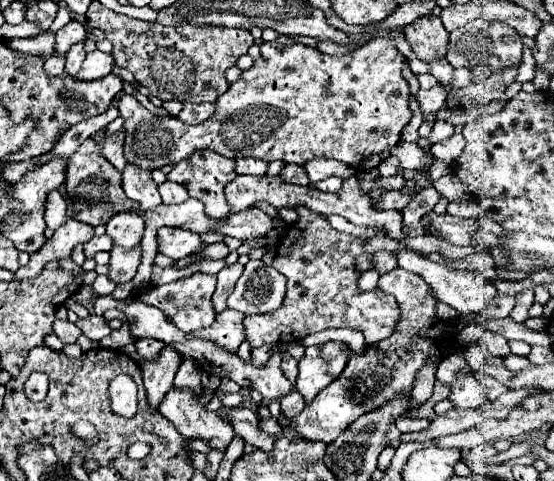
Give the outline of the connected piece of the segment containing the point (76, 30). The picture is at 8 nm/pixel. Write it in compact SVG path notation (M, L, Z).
M71 21L63 29L59 29L57 31L57 47L55 47L57 55L65 55L71 49L71 45L83 41L83 37L85 37L85 27L79 21Z

